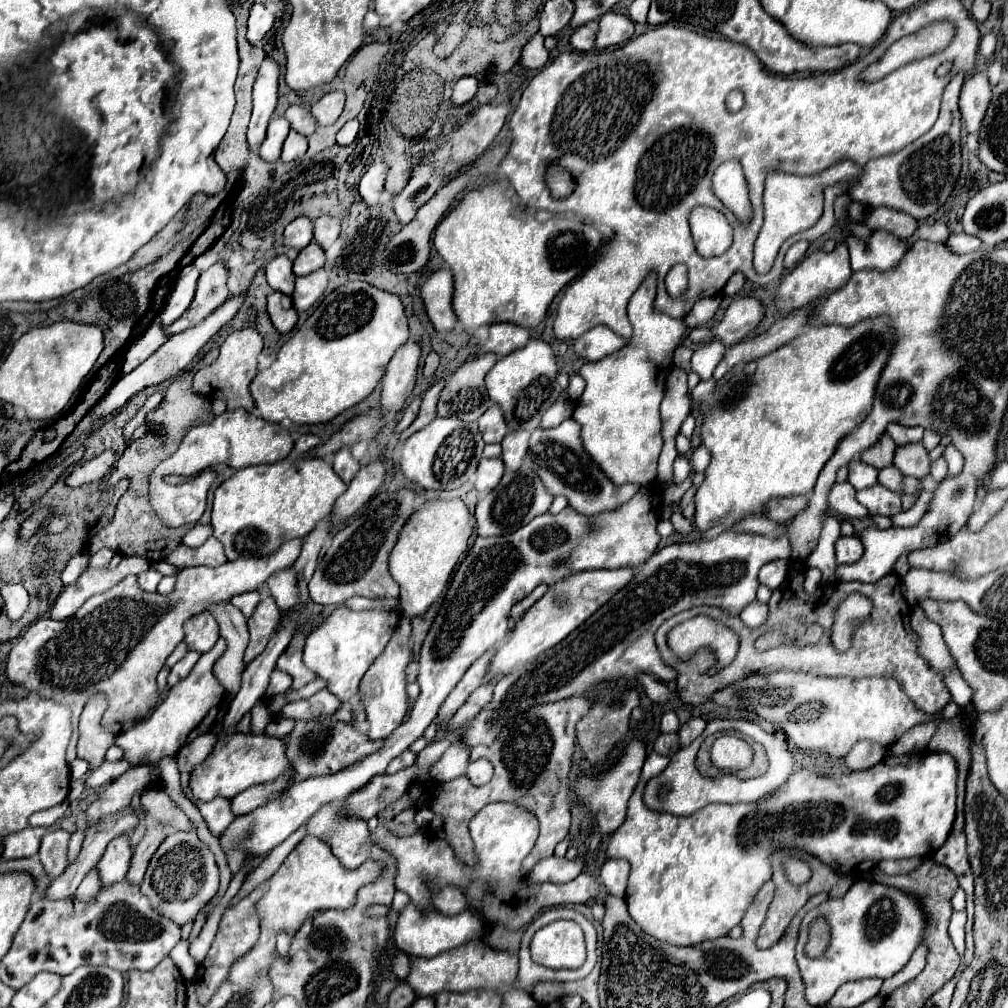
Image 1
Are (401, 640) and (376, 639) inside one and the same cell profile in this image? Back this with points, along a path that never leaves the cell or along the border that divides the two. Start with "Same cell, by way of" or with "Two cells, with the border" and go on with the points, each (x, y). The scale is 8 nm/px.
Two cells, with the border (358, 691), (363, 676), (372, 666), (375, 658), (378, 658), (379, 654), (383, 653), (387, 642), (390, 642), (391, 636), (398, 626), (401, 614)

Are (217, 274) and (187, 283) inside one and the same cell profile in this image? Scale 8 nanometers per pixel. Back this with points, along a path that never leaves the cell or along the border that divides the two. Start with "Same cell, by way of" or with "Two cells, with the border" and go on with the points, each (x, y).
Two cells, with the border (166, 327), (173, 324), (175, 320), (178, 320), (190, 306), (198, 281)

